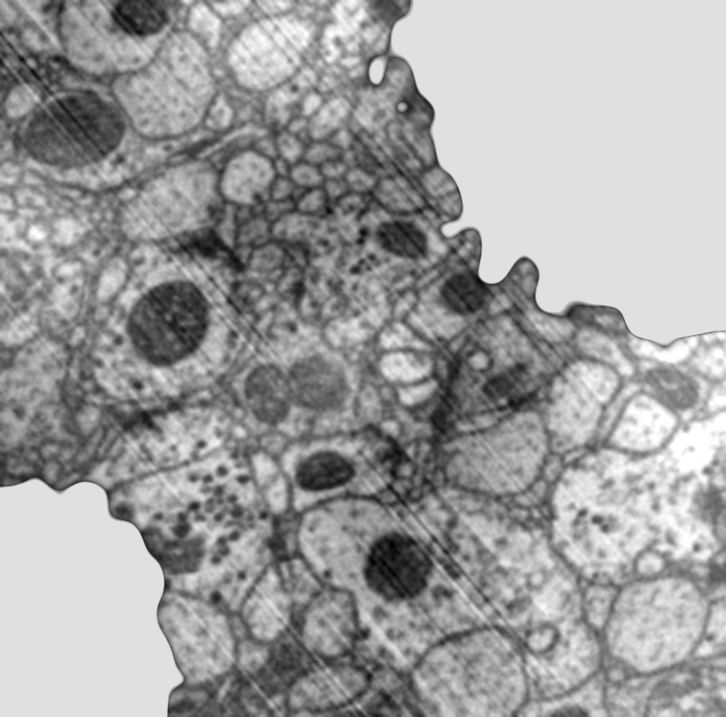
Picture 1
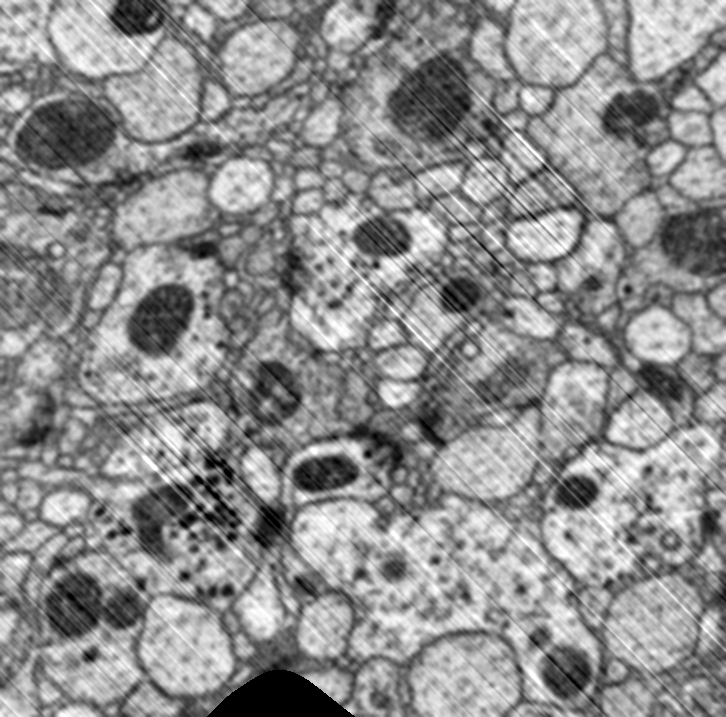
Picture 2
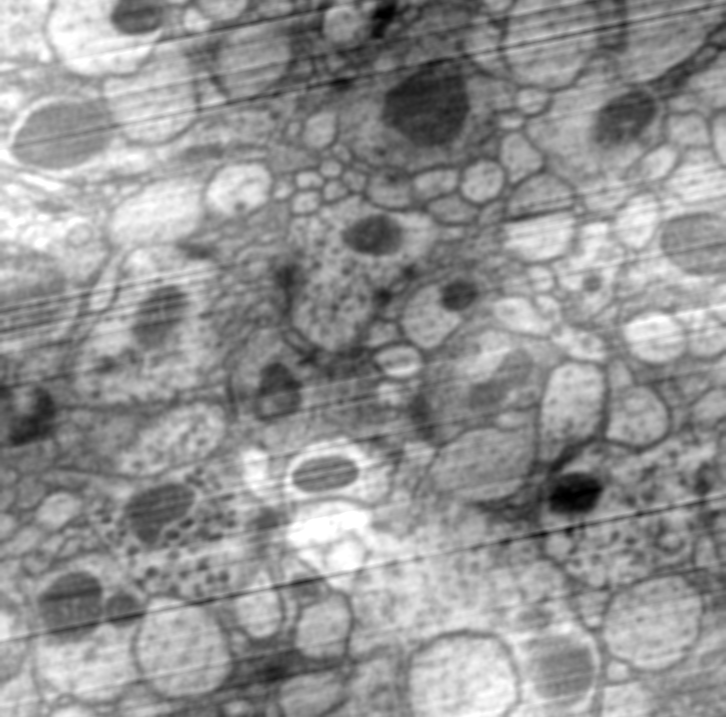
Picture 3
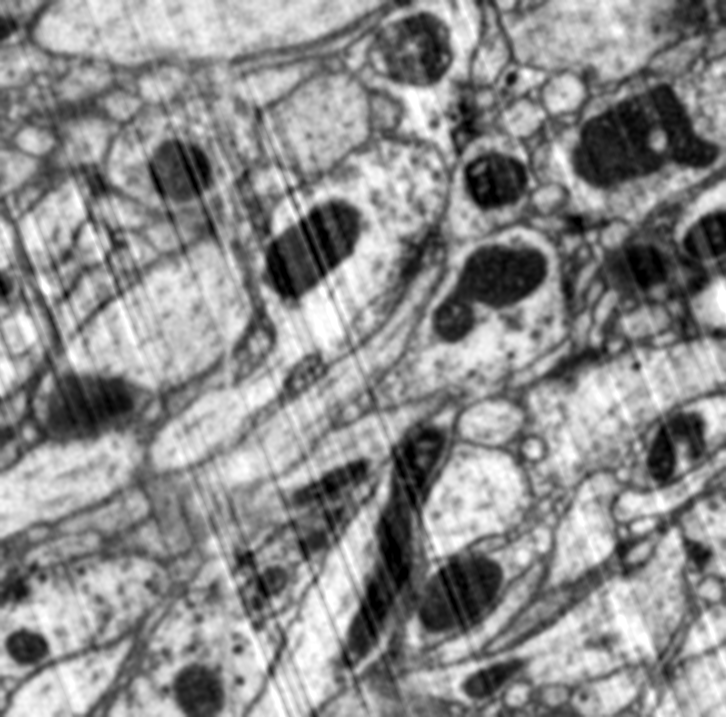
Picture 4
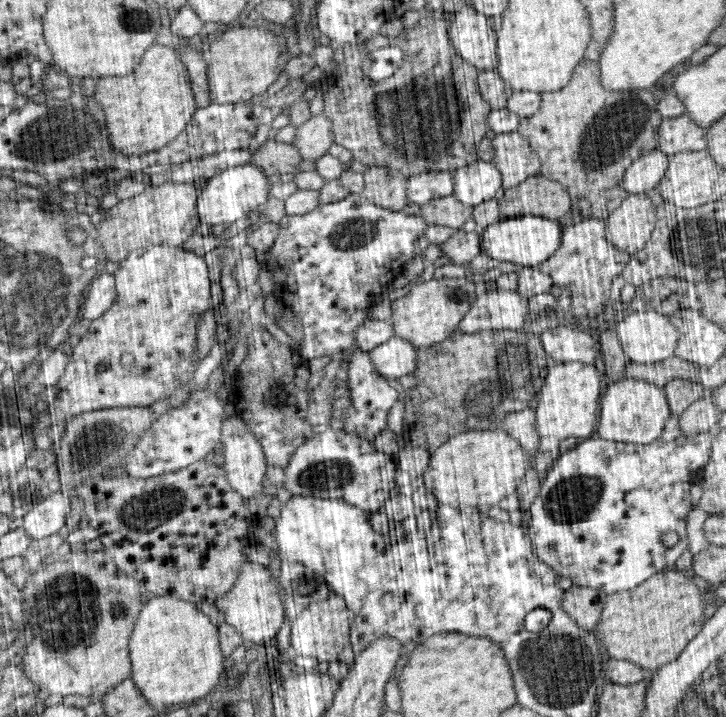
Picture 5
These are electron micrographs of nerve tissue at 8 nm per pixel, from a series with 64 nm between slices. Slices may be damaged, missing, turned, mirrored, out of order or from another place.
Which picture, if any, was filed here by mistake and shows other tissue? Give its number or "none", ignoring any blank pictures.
4

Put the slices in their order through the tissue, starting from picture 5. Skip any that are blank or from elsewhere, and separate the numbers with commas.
5, 3, 2, 1

